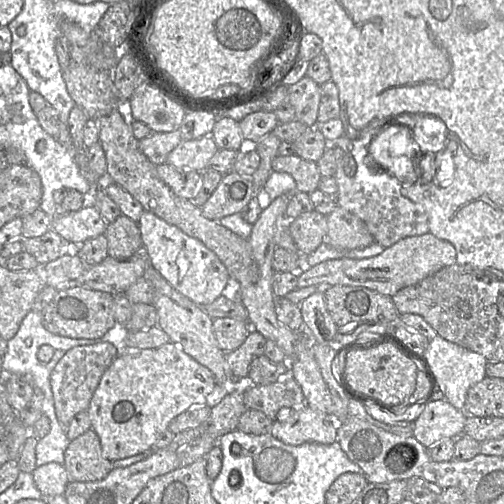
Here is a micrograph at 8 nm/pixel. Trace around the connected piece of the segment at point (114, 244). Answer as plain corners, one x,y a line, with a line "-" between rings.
120,215
108,223
103,234
107,239
109,257
115,259
128,259
143,251
138,223
127,216

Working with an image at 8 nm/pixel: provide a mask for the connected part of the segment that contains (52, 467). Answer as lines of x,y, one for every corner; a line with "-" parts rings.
56,462
36,467
31,473
44,498
64,495
67,485
71,482
65,466

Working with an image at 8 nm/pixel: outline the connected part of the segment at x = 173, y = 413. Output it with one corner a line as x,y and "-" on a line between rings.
173,342
158,348
121,351
104,372
87,410
104,456
115,462
150,450
176,416
196,405
206,405
216,384
216,378
208,368

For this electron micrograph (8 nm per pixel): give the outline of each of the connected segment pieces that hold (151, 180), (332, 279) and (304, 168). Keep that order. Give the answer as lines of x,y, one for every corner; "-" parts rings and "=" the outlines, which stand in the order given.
122,107
115,108
94,121
99,130
99,142
105,152
109,180
129,192
141,203
144,211
157,215
167,223
180,228
187,235
200,240
218,256
229,276
236,280
239,287
253,285
259,280
260,270
249,240
221,225
219,221
204,217
199,206
188,199
177,196
172,191
159,177
157,165
152,163
140,150
139,140
134,137
130,119
=
431,233
411,236
399,240
373,257
364,259
341,258
322,262
298,273
298,288
307,286
330,287
344,285
365,287
385,296
392,297
399,290
414,285
443,267
456,264
456,250
448,241
=
277,155
272,163
271,169
275,172
290,174
296,183
296,190
310,194
318,190
322,178
315,162
305,160
297,155

